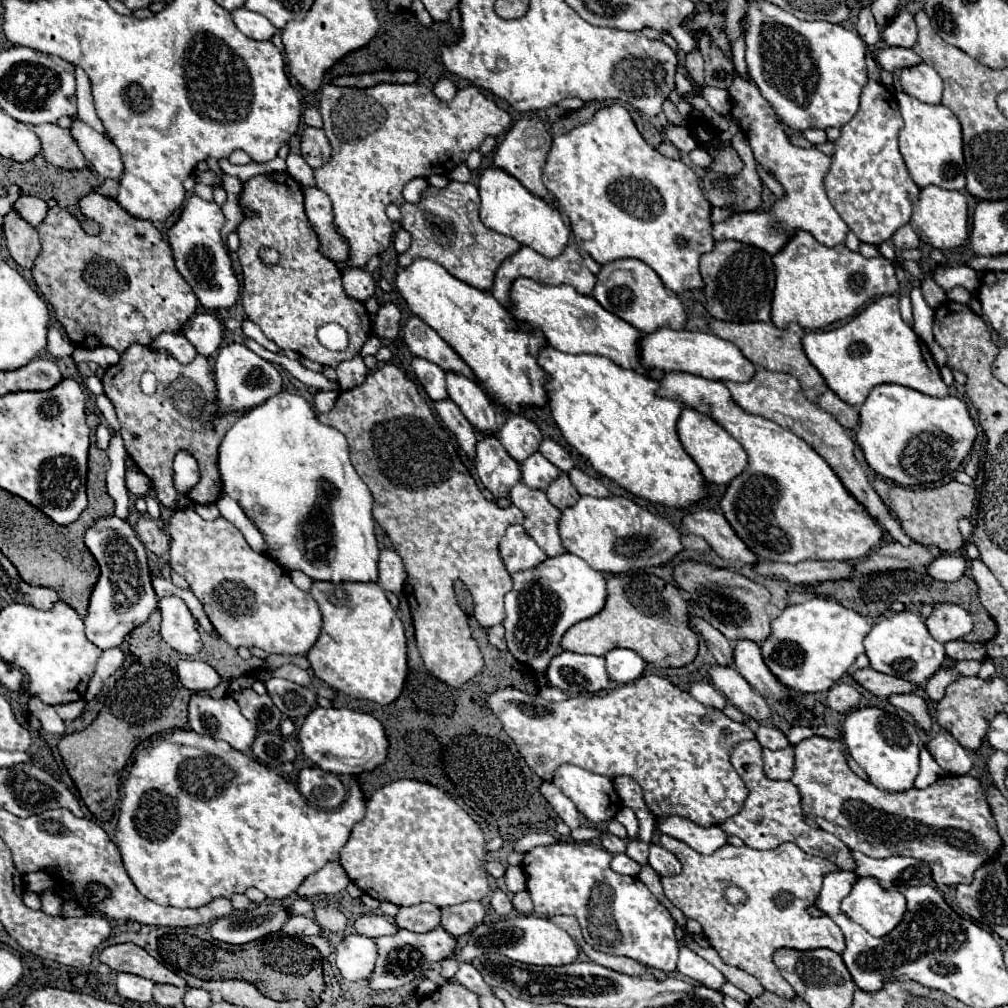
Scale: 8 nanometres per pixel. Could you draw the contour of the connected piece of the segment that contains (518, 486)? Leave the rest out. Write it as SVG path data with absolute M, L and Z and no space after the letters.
M517 481L509 489L507 499L523 511L525 515L523 527L549 557L565 553L557 531L557 521L561 511L547 499L543 491L531 489L523 481Z

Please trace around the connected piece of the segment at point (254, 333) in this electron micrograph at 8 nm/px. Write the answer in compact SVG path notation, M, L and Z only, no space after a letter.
M247 318L243 319L242 330L246 336L254 339L260 345L263 345L265 349L269 349L269 351L273 351L273 353L281 351L273 341L269 341L269 339L265 337L259 326L253 323L253 321Z

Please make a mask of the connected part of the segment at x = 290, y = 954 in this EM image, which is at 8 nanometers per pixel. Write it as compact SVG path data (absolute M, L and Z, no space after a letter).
M143 927L139 931L127 931L119 935L111 935L105 945L113 943L135 943L143 947L151 957L155 957L161 965L181 973L195 975L199 979L241 979L253 983L265 997L275 1001L289 1001L303 997L307 1007L317 1007L321 1003L319 995L325 991L325 981L321 975L321 955L313 945L307 945L295 937L287 935L267 935L251 949L227 951L223 947L215 949L215 943L205 943L197 935L187 933L187 929L179 927Z

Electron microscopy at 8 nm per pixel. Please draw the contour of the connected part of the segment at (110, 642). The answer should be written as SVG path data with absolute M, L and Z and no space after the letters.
M117 517L99 519L91 529L87 529L85 545L101 567L101 577L91 593L91 603L85 617L85 635L99 649L119 647L125 637L135 627L145 623L147 617L157 609L157 595L151 585L145 547L137 539L131 525Z

